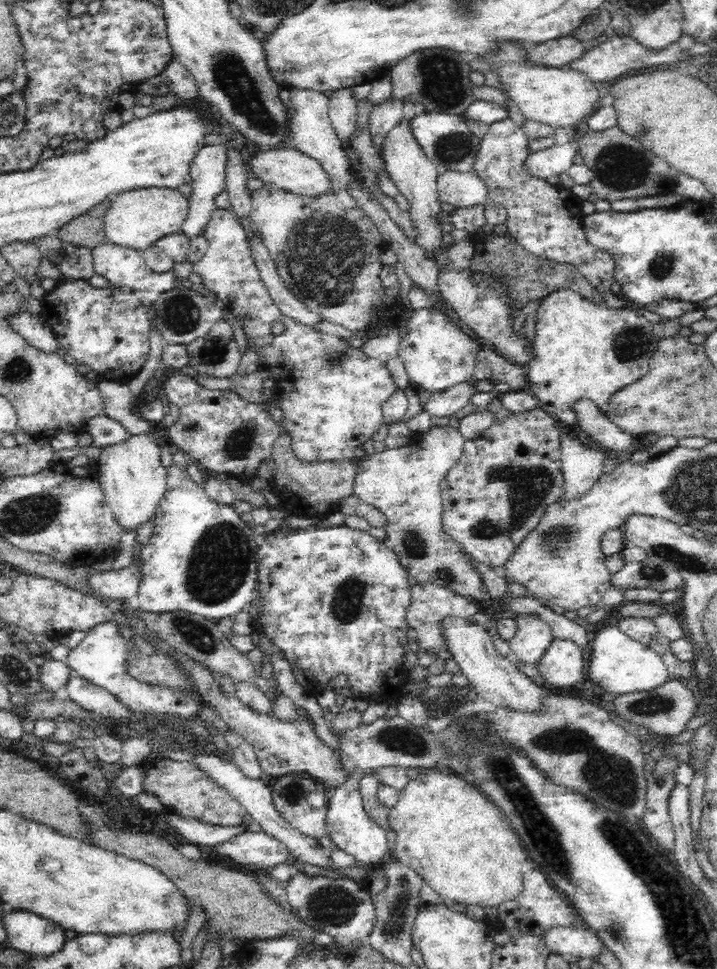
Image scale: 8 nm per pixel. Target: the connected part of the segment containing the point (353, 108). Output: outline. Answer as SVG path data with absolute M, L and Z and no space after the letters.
M353 87L336 88L329 96L329 117L345 148L356 130L358 116L357 100L352 92Z

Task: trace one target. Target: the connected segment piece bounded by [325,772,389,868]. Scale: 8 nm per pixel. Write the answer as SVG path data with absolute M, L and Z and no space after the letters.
M354 772L344 784L330 791L325 821L327 834L330 835L334 847L352 855L358 865L366 868L378 867L389 852L387 831L376 824L366 813L359 778L360 774Z

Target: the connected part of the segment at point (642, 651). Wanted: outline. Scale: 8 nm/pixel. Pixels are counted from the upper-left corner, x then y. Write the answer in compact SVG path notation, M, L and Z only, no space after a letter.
M617 626L602 628L590 642L590 649L592 654L586 678L605 692L622 695L652 690L673 677L659 654L648 645L632 640L632 637L626 636Z

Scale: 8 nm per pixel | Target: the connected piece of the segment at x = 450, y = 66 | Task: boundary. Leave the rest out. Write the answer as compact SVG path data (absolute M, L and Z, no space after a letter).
M420 50L399 60L388 72L393 84L391 97L404 102L420 103L426 111L463 116L468 106L476 100L472 94L472 81L469 79L471 71L470 63L462 58L461 53L454 50Z

